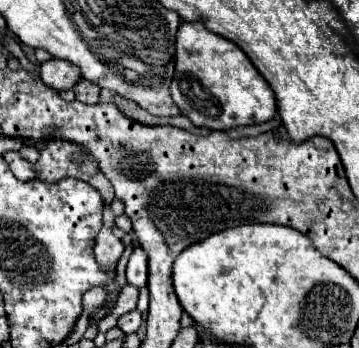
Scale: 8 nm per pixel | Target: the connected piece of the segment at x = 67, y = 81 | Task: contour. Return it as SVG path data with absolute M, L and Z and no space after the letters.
M51 58L47 62L43 62L39 66L41 72L41 80L55 88L55 90L67 90L73 88L79 80L81 80L81 72L79 68L75 68L71 62L67 60L59 60L59 58Z

